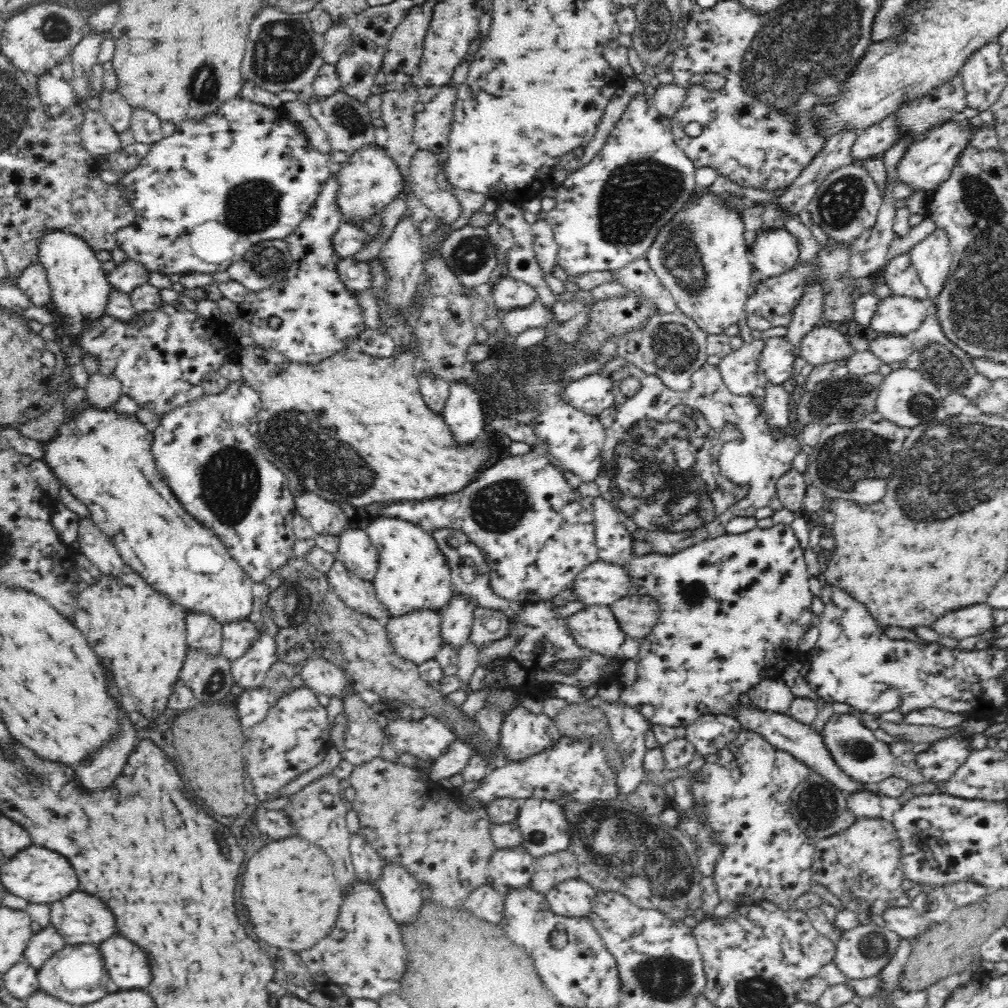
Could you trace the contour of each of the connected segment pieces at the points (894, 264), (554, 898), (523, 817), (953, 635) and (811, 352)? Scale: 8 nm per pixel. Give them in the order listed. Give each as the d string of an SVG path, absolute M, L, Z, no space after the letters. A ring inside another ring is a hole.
M908 252L892 259L882 276L884 276L884 283L888 286L891 295L924 301L929 298L927 288L922 285L918 272L911 265Z
M580 878L576 884L561 882L543 895L550 911L568 918L587 916L596 900L595 890Z
M523 799L515 822L524 837L523 848L533 857L571 850L569 822L562 804Z
M986 603L958 608L956 612L938 616L938 620L930 624L930 630L934 630L939 637L949 637L956 643L970 636L986 638L994 631L992 612L993 608Z
M824 322L801 336L798 353L808 364L814 366L832 360L848 359L854 354L847 335L833 327L825 326Z

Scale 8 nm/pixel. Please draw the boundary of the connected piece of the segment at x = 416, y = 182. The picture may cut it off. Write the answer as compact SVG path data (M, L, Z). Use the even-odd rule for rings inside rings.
M419 151L410 164L411 184L413 194L434 211L440 223L450 225L462 216L462 210L451 192L442 191L436 185L440 163L433 153Z

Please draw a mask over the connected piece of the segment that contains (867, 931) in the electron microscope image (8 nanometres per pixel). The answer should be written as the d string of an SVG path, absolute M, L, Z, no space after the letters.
M876 921L871 925L858 924L849 931L843 932L840 940L835 943L836 954L833 962L848 979L860 980L860 978L876 976L890 962L901 940L898 933L892 932L883 923Z

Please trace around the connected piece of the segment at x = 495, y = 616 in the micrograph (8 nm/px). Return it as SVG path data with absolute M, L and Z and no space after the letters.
M476 607L469 641L480 649L484 645L503 640L508 634L509 624L508 617L501 611Z

